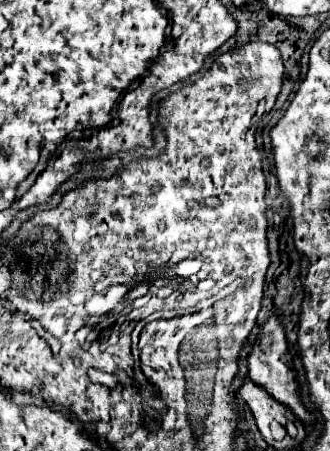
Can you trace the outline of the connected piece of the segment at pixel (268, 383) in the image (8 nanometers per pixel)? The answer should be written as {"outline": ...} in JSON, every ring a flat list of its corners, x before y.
{"outline":[[273,314,267,318,267,322,263,324,261,332,257,334,255,344,251,346,251,352,247,356,247,366,249,366,249,378,253,382,257,382,259,386,263,386,277,402,281,404,289,404,291,410,295,410,295,414,305,422,311,424,313,418,309,416,309,412,303,408,303,404,297,398,297,384,295,384,295,372,293,372,293,362,291,362,291,354,287,350,287,338,285,338,285,330,281,324,279,314]]}

